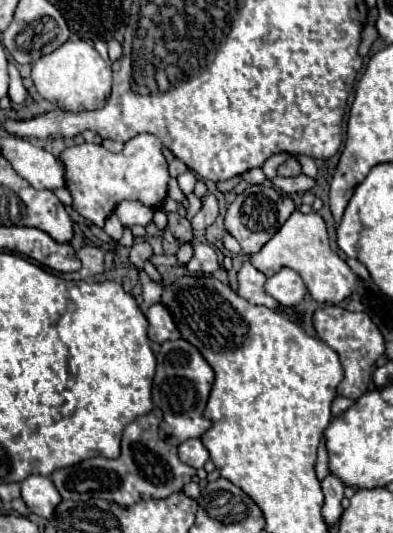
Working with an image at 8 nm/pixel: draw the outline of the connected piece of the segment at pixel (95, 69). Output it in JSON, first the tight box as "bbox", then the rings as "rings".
{"bbox":[32,38,112,111],"rings":[[[70,38],[62,47],[50,55],[42,55],[42,59],[34,63],[32,81],[38,93],[56,107],[68,111],[92,111],[104,107],[106,99],[110,97],[112,69],[92,45],[80,38]]]}

